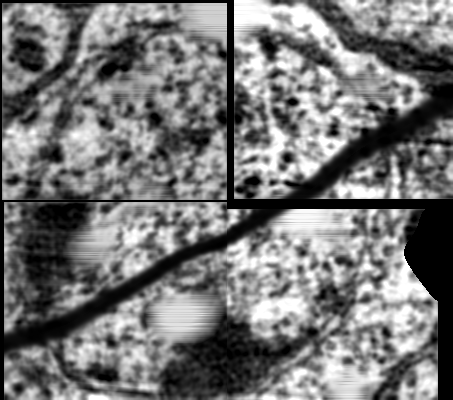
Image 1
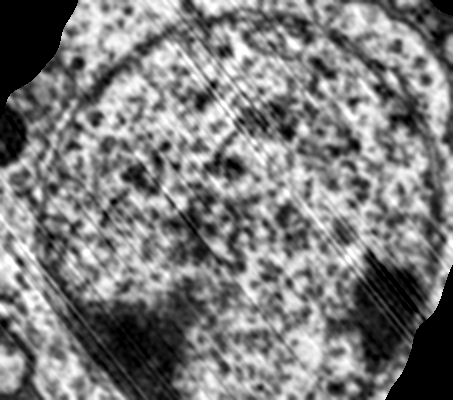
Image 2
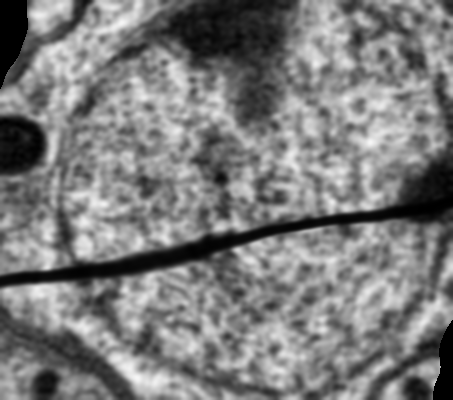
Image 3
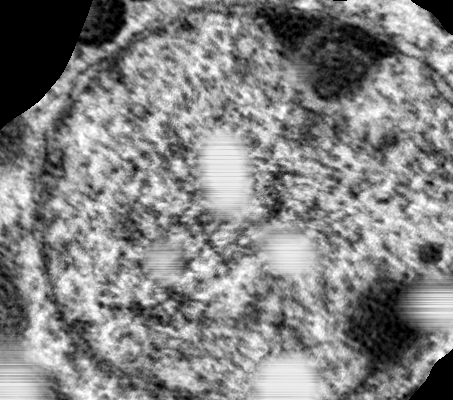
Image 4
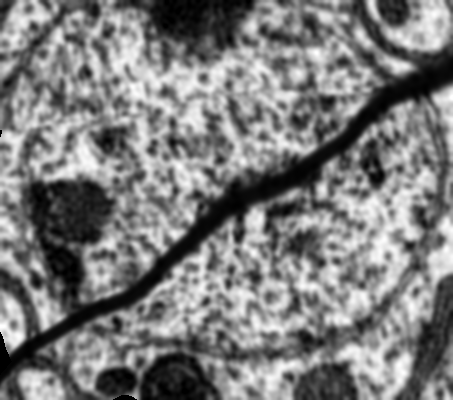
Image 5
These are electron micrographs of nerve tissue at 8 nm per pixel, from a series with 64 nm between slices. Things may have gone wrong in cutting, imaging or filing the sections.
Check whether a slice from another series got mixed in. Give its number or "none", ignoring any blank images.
none

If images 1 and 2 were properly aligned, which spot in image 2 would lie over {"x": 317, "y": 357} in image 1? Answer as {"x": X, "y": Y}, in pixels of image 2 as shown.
{"x": 44, "y": 296}

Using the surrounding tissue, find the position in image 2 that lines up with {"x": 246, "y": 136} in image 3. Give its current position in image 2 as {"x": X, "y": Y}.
{"x": 199, "y": 273}

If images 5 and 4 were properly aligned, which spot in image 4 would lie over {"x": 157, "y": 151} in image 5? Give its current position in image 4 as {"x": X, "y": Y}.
{"x": 344, "y": 167}

